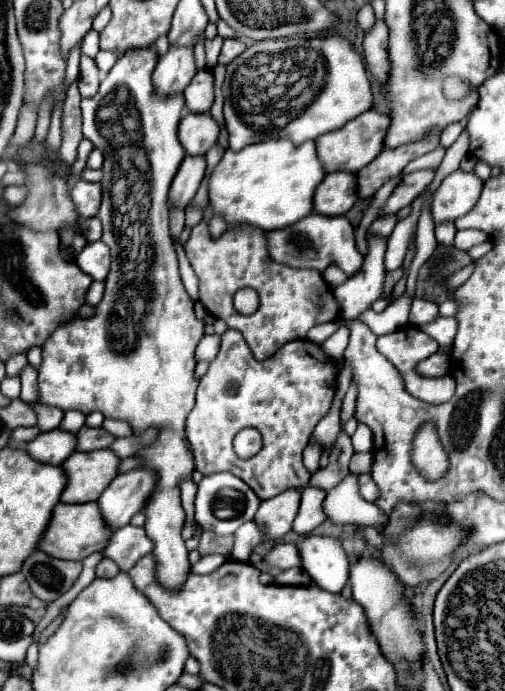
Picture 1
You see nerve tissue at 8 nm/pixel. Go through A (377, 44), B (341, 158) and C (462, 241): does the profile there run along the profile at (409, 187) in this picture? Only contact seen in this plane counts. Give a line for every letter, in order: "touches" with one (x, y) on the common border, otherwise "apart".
A: apart
B: apart
C: apart

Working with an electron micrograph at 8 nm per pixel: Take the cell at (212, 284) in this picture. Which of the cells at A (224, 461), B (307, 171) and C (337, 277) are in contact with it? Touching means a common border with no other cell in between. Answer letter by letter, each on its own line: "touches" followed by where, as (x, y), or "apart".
A: touches (251, 350)
B: touches (248, 225)
C: touches (325, 280)

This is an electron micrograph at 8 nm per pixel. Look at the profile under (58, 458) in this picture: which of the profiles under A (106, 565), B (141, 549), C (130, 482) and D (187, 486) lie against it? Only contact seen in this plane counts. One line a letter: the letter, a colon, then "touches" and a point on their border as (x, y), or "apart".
A: apart
B: apart
C: apart
D: apart

